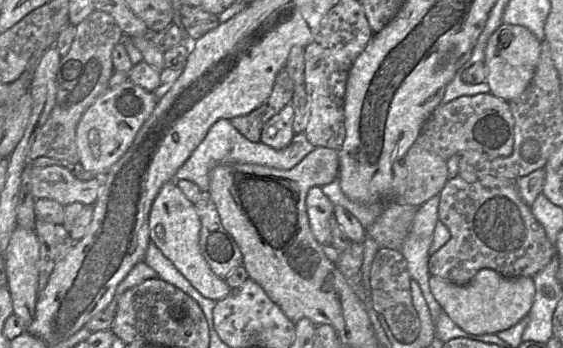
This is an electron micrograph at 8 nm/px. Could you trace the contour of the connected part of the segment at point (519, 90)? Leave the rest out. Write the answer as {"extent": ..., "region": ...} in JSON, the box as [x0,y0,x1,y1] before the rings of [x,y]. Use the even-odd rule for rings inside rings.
{"extent":[485,24,541,102],"region":[[[501,24],[490,36],[485,48],[485,82],[490,93],[507,102],[521,95],[534,76],[540,51],[541,42],[529,29],[521,25]]]}

